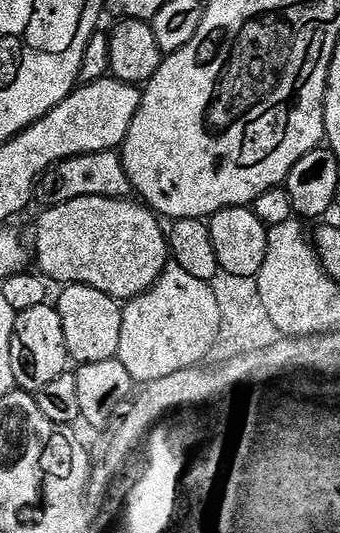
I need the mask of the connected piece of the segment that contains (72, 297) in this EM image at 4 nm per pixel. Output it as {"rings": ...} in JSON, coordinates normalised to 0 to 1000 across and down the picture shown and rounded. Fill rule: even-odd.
{"rings":[[[203,531],[179,546],[188,548],[176,563],[162,563],[159,574],[182,595],[182,625],[194,625],[203,675],[232,685],[344,672],[365,583],[356,563],[300,550],[300,542],[238,531]]]}

